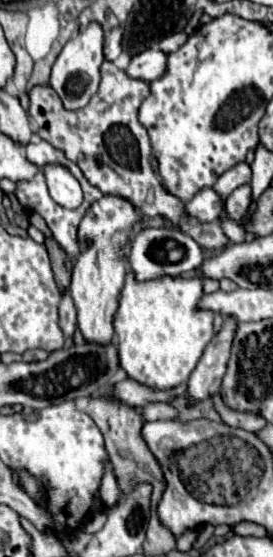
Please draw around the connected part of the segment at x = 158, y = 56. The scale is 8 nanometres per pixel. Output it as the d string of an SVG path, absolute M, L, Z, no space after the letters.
M153 47L131 57L127 75L145 83L153 83L153 79L161 79L161 75L165 75L165 67L167 67L167 55L161 49Z

